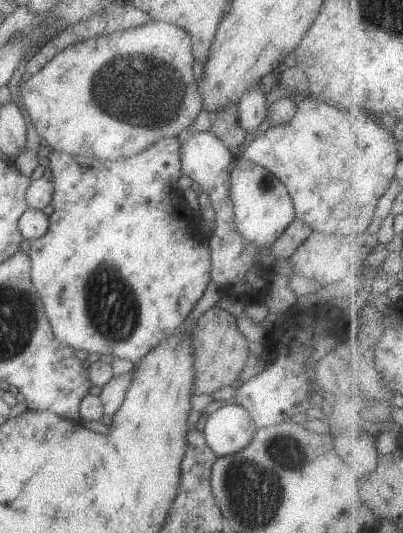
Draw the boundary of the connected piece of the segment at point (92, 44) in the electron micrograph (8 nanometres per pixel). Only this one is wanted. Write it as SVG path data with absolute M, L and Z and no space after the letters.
M150 20L145 25L139 25L135 29L125 29L125 31L115 31L104 36L85 39L85 41L77 41L73 45L67 45L65 49L57 52L43 65L43 67L34 73L28 75L20 82L19 101L21 106L27 111L30 122L39 136L43 139L50 150L68 153L69 155L77 155L77 157L94 157L101 161L117 161L117 159L129 159L141 151L145 151L147 147L151 147L157 141L173 139L182 136L187 127L193 123L193 120L199 115L202 103L197 91L197 76L193 72L193 53L191 53L190 35L181 27L173 25L173 23L165 23L165 21Z

